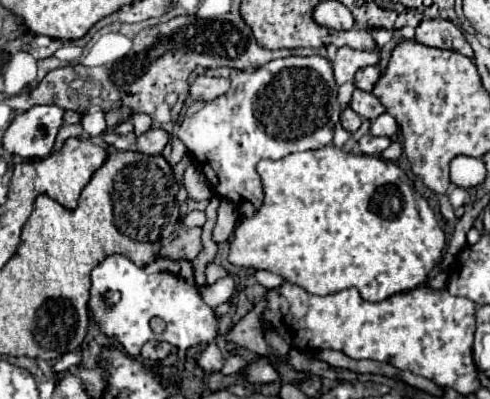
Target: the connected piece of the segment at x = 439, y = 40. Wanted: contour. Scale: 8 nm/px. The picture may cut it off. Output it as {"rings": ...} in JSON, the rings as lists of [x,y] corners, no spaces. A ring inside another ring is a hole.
{"rings":[[[430,19],[422,21],[416,27],[416,41],[428,47],[438,47],[438,49],[454,49],[470,59],[474,59],[474,51],[462,31],[446,19]]]}

